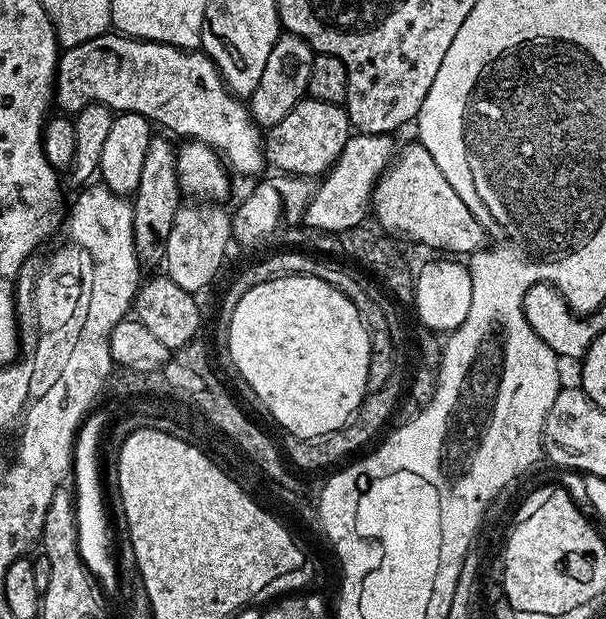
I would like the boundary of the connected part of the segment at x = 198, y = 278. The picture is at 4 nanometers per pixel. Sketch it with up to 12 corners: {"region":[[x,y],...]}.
{"region":[[185,203],[163,273],[200,294],[231,246],[230,210]]}

